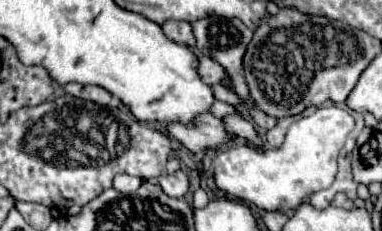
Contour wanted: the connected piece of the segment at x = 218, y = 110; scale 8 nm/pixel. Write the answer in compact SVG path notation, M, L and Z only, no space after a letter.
M214 100L214 104L210 106L208 112L212 112L216 118L222 118L222 116L226 116L226 114L236 114L236 110L234 110L230 104L220 102L220 100Z

